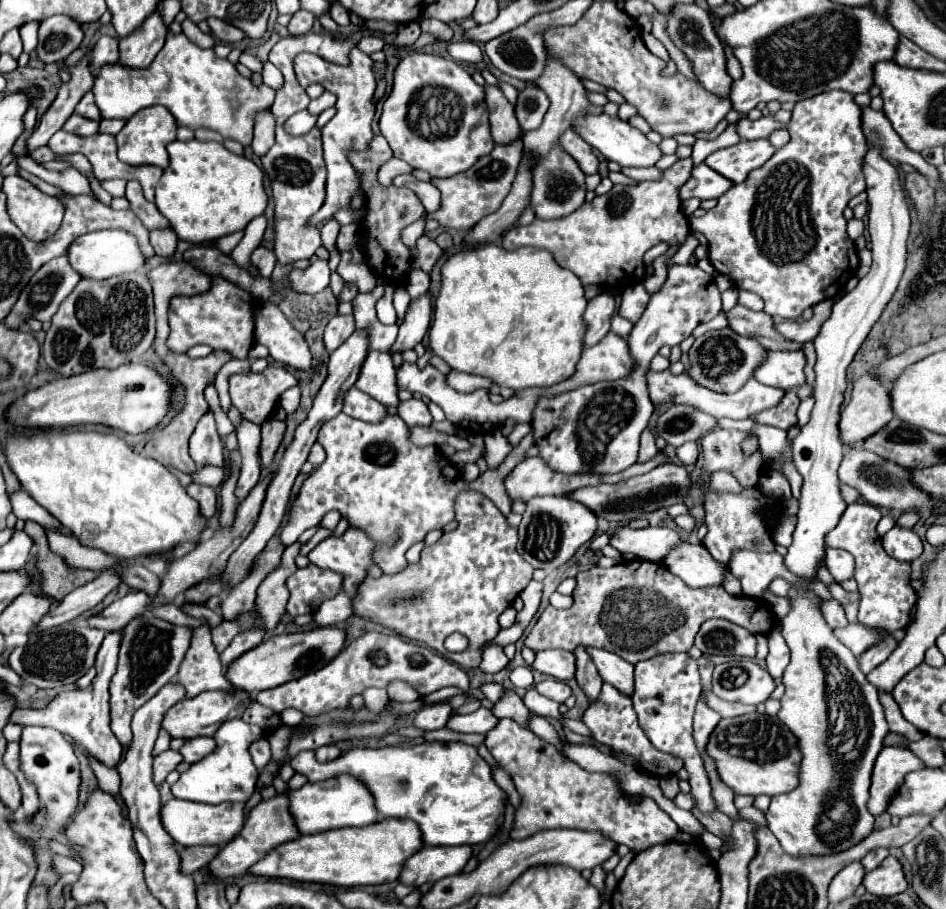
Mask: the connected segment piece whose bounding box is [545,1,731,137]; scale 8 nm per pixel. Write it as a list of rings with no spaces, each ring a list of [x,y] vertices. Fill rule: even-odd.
[[[593,1],[591,9],[587,9],[587,13],[583,13],[583,17],[575,25],[547,29],[545,31],[545,49],[559,55],[563,59],[563,63],[577,77],[587,77],[595,83],[601,83],[607,89],[619,91],[627,99],[627,103],[635,105],[637,113],[651,123],[653,131],[657,131],[663,137],[673,137],[677,133],[711,131],[731,111],[731,101],[727,97],[715,97],[713,93],[707,93],[695,81],[685,79],[679,73],[675,73],[673,77],[663,77],[661,71],[663,71],[665,63],[645,47],[645,43],[641,39],[641,31],[633,27],[633,17],[629,17],[625,11],[619,11],[613,1]]]

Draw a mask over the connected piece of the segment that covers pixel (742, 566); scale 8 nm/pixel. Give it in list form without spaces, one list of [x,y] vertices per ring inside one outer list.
[[[735,549],[729,561],[729,571],[741,581],[745,595],[757,597],[761,595],[763,589],[769,587],[769,583],[775,577],[783,577],[792,584],[803,585],[822,599],[833,598],[827,586],[818,578],[808,581],[787,571],[783,565],[783,557],[779,553],[757,553]]]

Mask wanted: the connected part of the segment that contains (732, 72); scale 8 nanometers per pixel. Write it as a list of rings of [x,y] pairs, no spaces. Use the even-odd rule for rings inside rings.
[[[722,43],[722,45],[724,47],[727,58],[727,72],[730,75],[730,77],[733,78],[733,80],[738,80],[743,76],[741,65],[733,55],[732,50],[725,43]]]

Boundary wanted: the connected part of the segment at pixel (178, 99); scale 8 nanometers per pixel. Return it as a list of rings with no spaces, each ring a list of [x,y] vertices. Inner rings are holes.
[[[169,33],[165,47],[147,69],[127,69],[127,65],[119,63],[103,65],[95,77],[93,95],[105,119],[129,119],[143,107],[163,105],[177,119],[177,125],[215,129],[243,145],[251,145],[255,113],[269,109],[275,99],[271,87],[251,85],[249,79],[237,73],[233,63],[219,59],[213,49],[193,45],[183,33]]]

